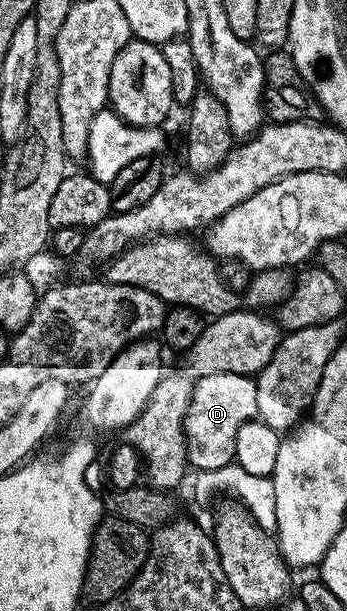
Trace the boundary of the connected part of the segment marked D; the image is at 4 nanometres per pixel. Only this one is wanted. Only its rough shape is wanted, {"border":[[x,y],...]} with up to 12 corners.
{"border":[[255,377],[196,378],[184,436],[197,471],[226,468],[257,417]]}

